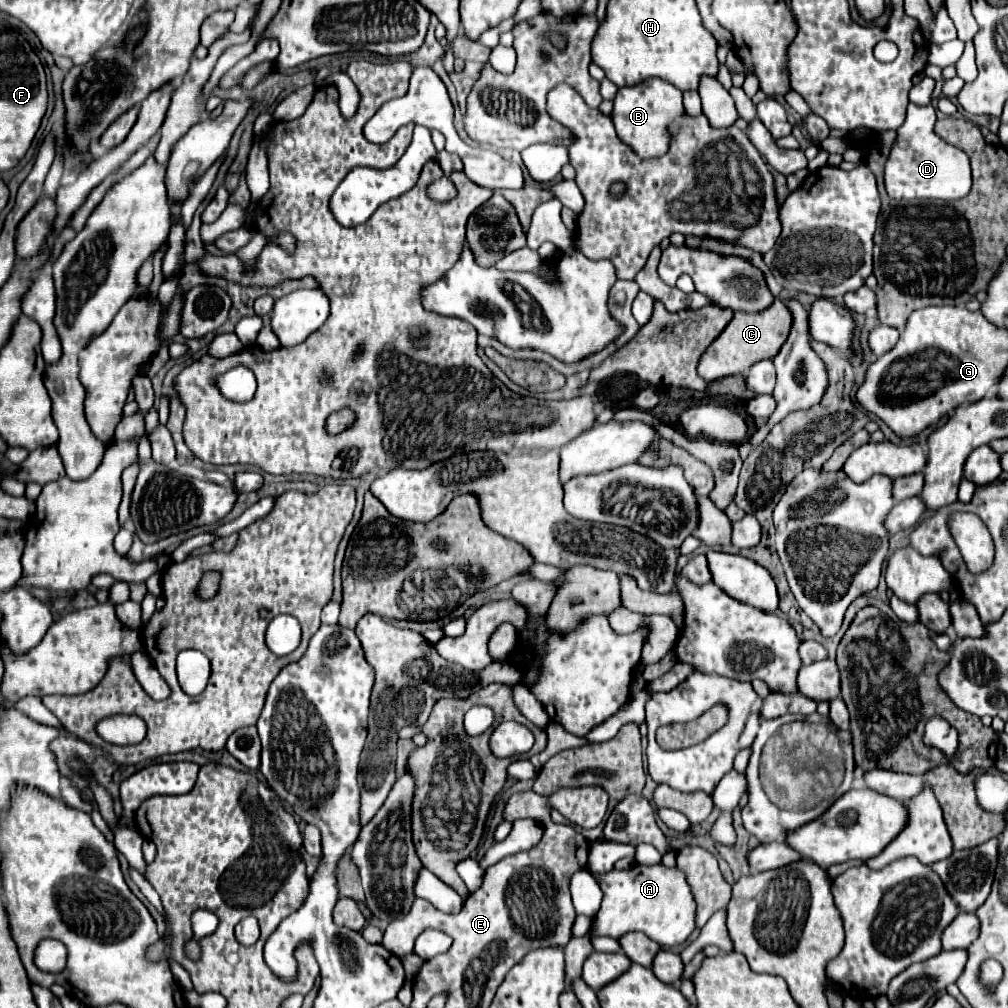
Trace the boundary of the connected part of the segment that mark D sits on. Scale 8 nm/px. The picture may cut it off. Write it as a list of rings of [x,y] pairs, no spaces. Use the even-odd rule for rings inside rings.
[[[914,103],[908,105],[906,121],[896,129],[896,141],[890,149],[886,167],[884,167],[884,183],[888,195],[897,201],[923,199],[962,199],[970,193],[972,177],[970,177],[970,161],[964,151],[948,145],[934,133],[936,109],[932,105],[918,107]]]

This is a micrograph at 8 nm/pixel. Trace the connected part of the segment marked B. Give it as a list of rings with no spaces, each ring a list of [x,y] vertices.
[[[650,77],[630,89],[618,89],[614,97],[612,121],[620,141],[630,145],[634,153],[638,153],[640,157],[662,157],[662,153],[670,149],[670,129],[678,125],[678,117],[682,117],[682,113],[682,91],[662,79]]]

